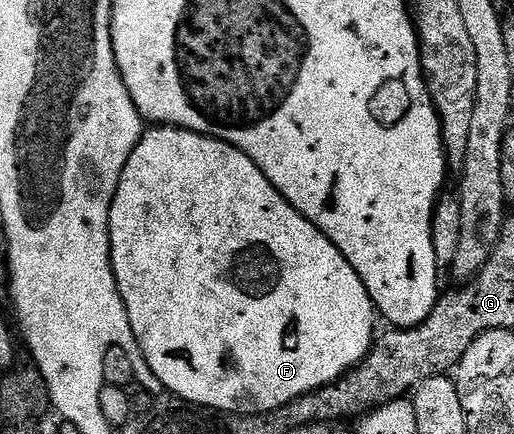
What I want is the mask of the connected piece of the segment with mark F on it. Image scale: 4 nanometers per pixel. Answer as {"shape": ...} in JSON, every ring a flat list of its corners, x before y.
{"shape":[[152,126,145,131,124,167,118,190,114,194,111,242,116,284,120,287,120,297,128,311,128,321,132,333,136,335,137,344,167,391,173,392,172,396,185,404,195,404,216,413,261,416,332,384,345,372,352,371,372,351,374,305,354,266,350,266,336,243,322,229,311,224,302,213,294,210,294,206,290,206,270,178,266,178,266,174,262,174,262,170,258,170,256,163,246,158,242,150,215,140,213,136,167,126]]}

